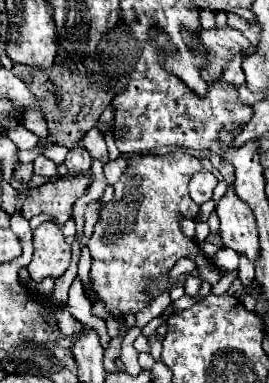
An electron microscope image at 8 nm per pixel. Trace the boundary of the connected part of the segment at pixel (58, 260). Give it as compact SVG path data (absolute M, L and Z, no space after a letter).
M43 222L33 232L33 260L27 266L35 282L43 278L59 278L71 264L71 246L55 222Z

